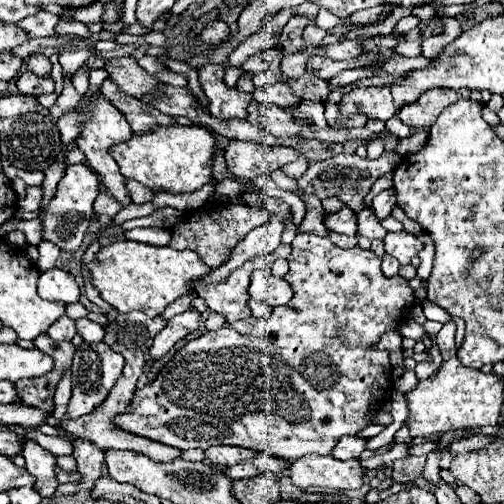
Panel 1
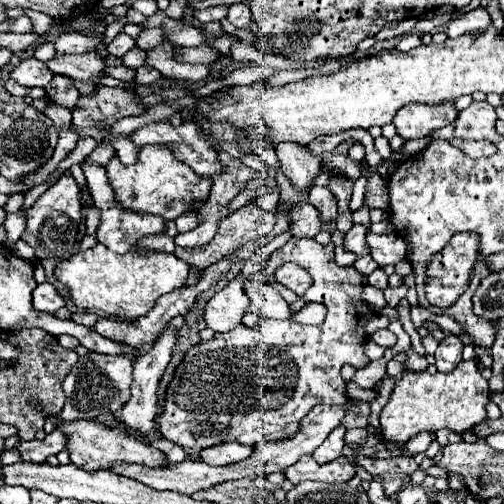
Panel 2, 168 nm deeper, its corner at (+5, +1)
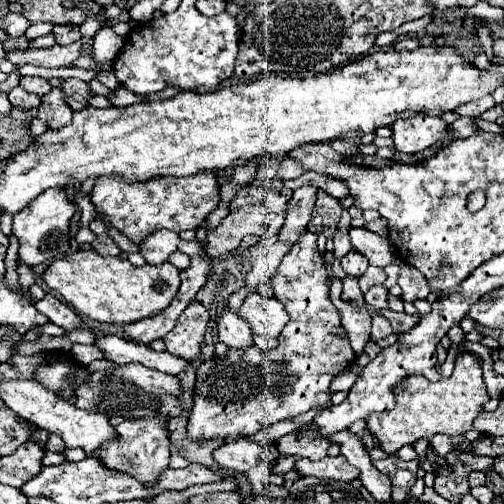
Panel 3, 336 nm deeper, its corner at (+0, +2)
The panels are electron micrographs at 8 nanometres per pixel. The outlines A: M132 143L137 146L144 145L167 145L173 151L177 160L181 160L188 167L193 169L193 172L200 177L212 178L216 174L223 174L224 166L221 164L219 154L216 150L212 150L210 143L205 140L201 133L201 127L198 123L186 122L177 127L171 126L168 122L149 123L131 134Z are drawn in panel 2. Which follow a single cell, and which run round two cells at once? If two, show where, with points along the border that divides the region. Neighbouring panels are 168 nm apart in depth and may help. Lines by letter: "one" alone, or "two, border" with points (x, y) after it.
A: one

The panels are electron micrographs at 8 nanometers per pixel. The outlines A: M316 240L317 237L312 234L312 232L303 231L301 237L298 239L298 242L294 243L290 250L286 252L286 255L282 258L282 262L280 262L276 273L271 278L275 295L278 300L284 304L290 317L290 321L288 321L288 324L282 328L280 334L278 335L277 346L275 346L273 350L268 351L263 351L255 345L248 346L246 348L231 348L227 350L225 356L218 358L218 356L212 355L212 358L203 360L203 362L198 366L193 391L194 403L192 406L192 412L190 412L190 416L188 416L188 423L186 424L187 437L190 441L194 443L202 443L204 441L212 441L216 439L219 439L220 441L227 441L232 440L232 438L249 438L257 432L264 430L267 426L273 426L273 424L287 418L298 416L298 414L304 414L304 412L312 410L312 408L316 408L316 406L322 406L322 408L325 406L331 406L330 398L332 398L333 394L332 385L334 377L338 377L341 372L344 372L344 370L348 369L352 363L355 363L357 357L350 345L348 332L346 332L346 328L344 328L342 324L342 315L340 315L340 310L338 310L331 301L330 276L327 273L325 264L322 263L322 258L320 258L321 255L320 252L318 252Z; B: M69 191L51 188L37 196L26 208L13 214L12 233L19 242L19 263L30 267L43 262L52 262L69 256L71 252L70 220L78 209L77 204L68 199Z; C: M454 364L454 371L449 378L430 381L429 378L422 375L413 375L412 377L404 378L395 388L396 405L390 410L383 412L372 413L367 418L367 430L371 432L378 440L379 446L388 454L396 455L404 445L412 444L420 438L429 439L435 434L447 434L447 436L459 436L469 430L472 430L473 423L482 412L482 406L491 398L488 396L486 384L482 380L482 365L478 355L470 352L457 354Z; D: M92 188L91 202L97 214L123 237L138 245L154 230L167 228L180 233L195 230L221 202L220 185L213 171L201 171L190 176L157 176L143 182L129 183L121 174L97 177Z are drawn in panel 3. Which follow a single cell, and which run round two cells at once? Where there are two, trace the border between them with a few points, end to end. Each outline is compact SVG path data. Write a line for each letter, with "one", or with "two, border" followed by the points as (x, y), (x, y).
A: one
B: one
C: one
D: one

